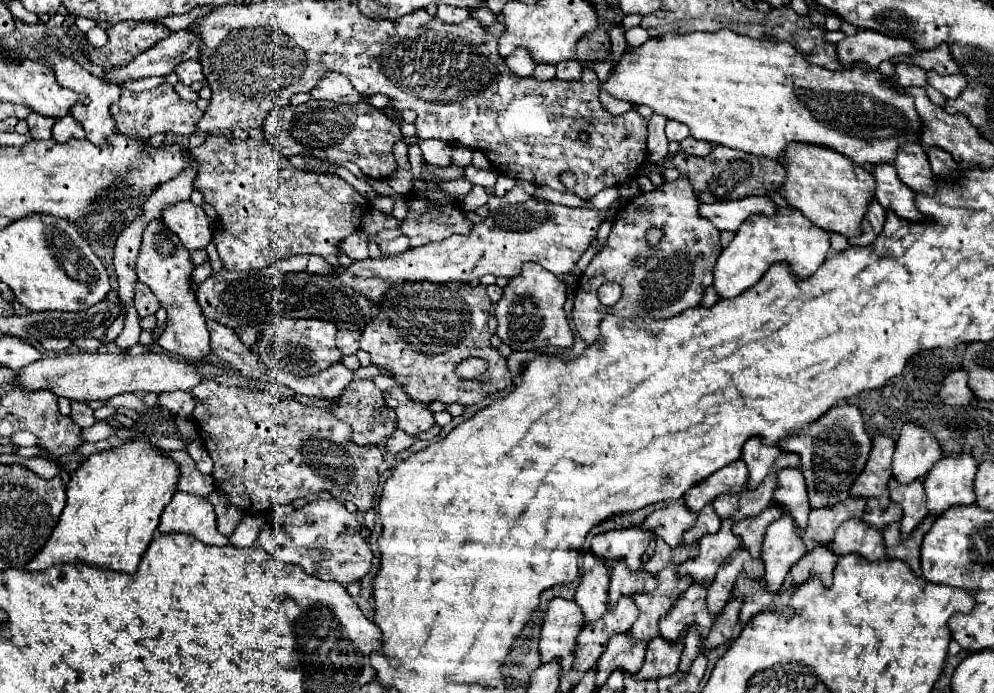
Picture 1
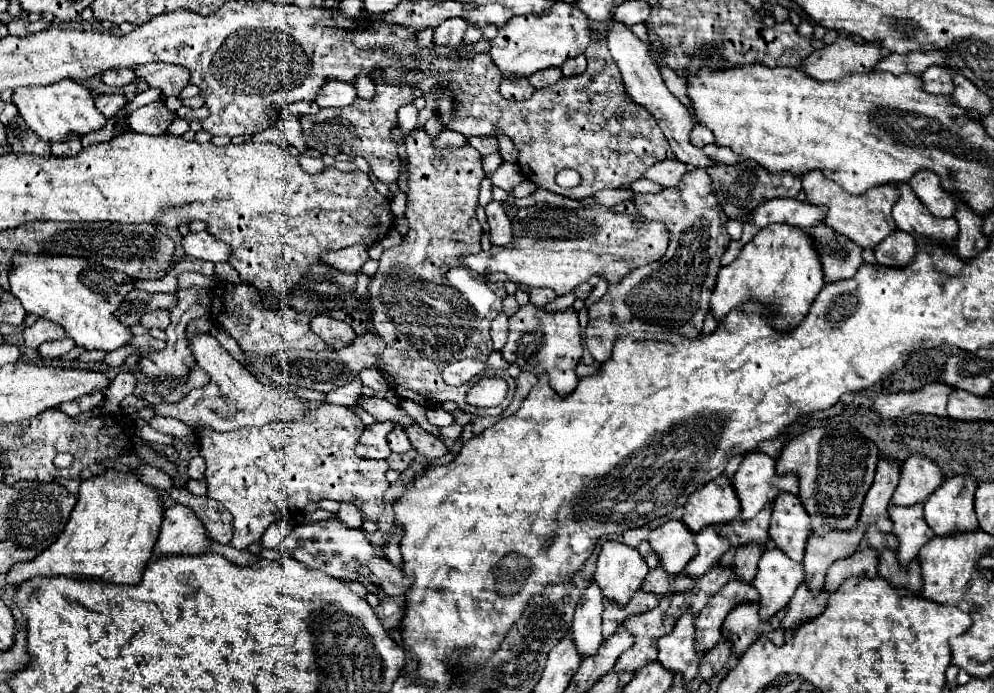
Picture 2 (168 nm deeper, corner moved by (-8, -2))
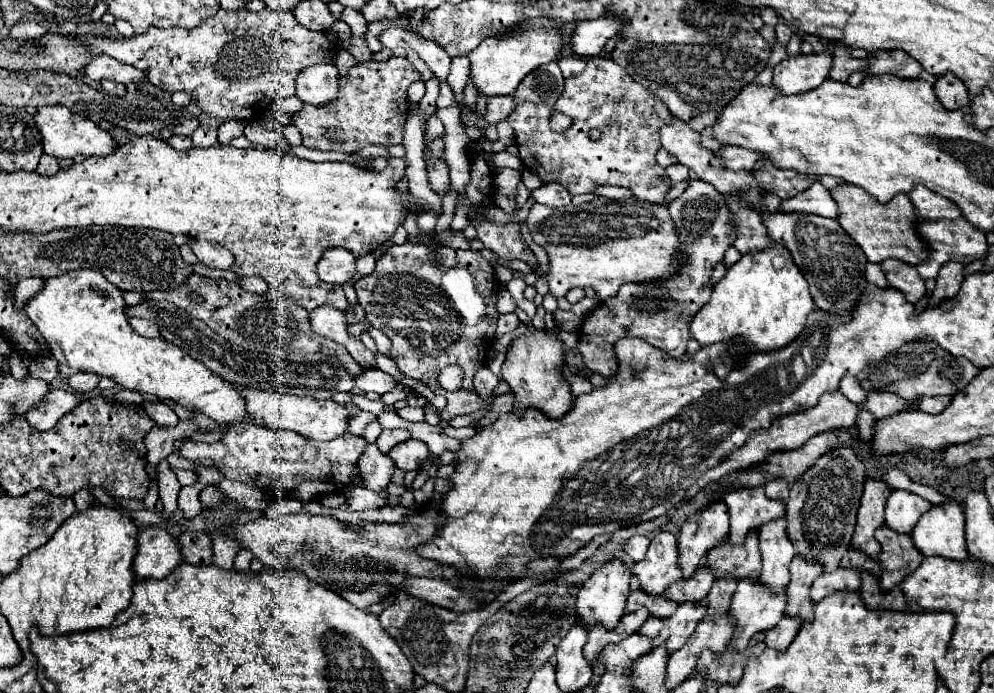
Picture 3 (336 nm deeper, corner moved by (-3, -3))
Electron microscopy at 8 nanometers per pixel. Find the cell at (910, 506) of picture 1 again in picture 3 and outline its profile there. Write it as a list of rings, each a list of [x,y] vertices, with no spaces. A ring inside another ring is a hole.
[[[881,526],[875,532],[875,540],[881,544],[879,586],[883,592],[889,592],[903,578],[907,578],[917,570],[923,556],[919,554],[919,550],[915,550],[911,536],[895,534],[887,526]]]

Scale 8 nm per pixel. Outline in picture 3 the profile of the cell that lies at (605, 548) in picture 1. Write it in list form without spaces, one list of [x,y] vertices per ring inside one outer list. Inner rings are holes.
[[[611,560],[611,562],[603,564],[579,588],[577,602],[575,602],[575,612],[577,612],[579,624],[583,624],[585,628],[593,628],[595,624],[601,624],[605,630],[613,630],[623,616],[623,606],[627,602],[629,588],[631,588],[631,574],[625,564],[621,564],[619,560]]]

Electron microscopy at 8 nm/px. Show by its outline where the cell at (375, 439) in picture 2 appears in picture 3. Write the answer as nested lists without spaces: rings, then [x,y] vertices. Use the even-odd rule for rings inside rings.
[[[369,444],[365,452],[359,458],[359,476],[361,476],[361,486],[373,492],[379,492],[389,486],[391,476],[395,472],[395,466],[391,460],[387,460],[385,454],[379,452],[375,444]]]

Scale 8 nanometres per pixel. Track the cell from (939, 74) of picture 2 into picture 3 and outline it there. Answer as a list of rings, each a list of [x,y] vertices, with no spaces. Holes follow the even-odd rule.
[[[945,74],[943,78],[937,78],[935,94],[947,110],[963,110],[971,104],[967,86],[953,74]]]

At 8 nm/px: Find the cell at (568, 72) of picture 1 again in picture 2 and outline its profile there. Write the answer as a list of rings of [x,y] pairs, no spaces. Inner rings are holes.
[[[578,55],[578,57],[570,59],[570,61],[566,61],[560,69],[562,69],[564,75],[580,75],[586,69],[586,57]]]

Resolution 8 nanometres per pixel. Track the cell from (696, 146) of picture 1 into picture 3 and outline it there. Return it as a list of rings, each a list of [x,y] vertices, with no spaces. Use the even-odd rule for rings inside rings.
[[[723,146],[717,154],[723,158],[723,162],[727,164],[727,168],[735,170],[735,172],[737,170],[753,170],[755,162],[767,158],[765,154],[757,154],[753,150],[739,148],[739,146]]]

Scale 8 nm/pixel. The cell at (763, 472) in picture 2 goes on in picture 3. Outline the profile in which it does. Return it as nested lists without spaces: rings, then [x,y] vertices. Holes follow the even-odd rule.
[[[763,488],[731,490],[723,496],[723,502],[731,516],[731,530],[727,538],[731,544],[743,544],[749,532],[759,530],[771,520],[783,518],[783,502],[771,502],[763,494]]]

